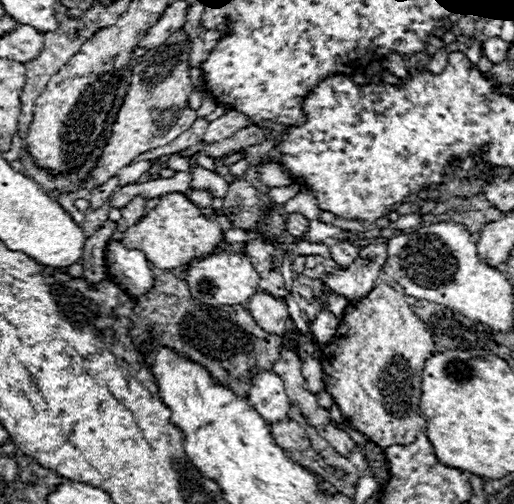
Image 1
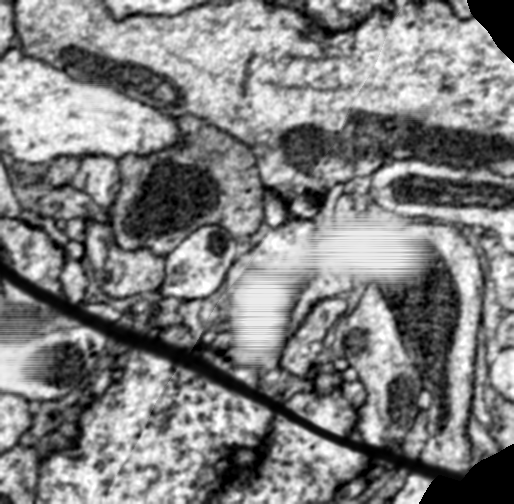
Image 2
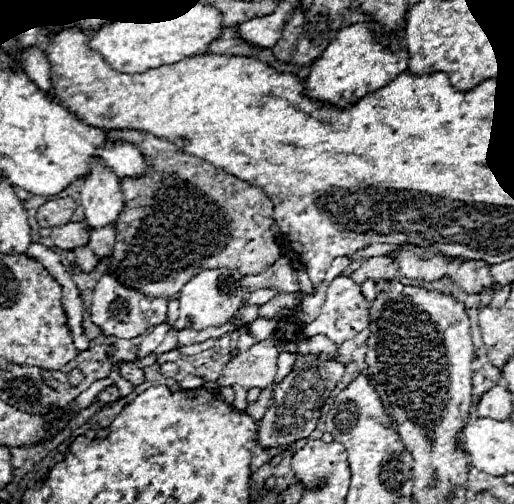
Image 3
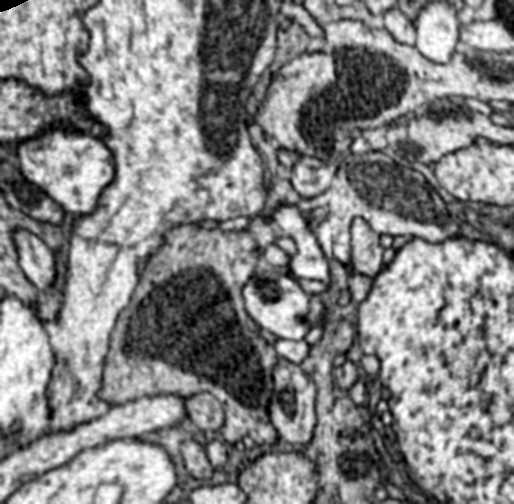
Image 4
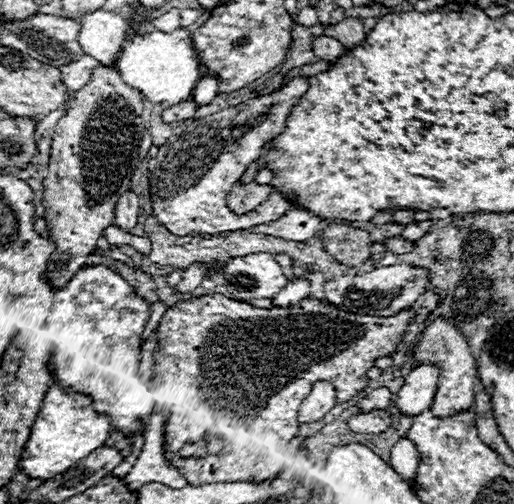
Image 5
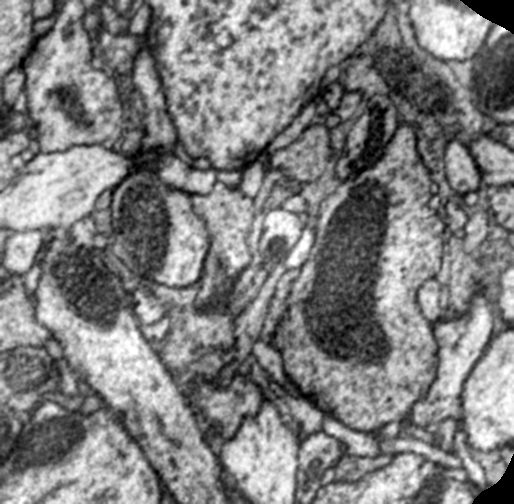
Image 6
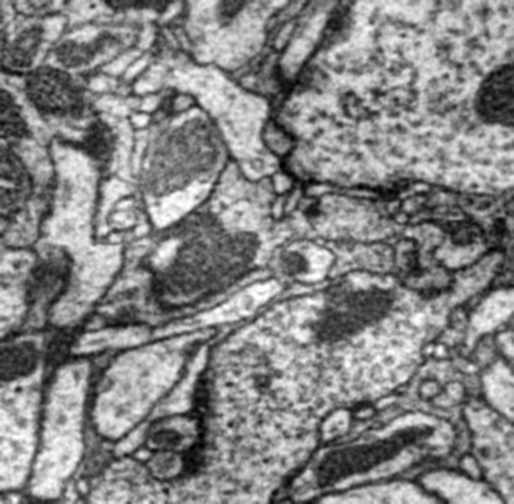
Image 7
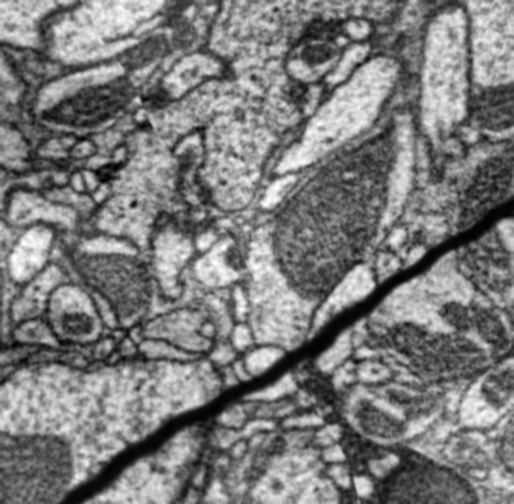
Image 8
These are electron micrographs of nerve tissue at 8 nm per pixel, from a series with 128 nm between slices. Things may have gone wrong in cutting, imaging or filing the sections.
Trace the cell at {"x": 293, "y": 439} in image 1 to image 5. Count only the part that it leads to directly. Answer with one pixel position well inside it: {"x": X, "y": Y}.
{"x": 378, "y": 421}

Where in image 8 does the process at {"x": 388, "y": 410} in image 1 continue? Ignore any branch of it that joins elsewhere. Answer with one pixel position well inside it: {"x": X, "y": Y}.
{"x": 6, "y": 148}

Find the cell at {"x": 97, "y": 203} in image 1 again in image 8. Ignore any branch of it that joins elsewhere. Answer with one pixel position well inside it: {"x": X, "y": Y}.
{"x": 387, "y": 265}

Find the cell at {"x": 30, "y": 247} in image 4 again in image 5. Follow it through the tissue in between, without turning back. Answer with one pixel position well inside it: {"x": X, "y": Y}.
{"x": 153, "y": 497}

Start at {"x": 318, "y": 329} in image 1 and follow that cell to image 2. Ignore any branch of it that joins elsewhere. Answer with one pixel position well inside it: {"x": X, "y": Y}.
{"x": 74, "y": 280}

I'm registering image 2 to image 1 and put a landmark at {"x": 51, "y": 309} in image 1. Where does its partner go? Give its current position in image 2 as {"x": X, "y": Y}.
{"x": 327, "y": 130}

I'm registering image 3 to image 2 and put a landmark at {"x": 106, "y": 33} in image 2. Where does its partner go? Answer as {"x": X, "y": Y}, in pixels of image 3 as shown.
{"x": 123, "y": 74}

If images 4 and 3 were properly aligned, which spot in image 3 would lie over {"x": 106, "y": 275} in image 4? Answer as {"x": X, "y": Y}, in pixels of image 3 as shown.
{"x": 224, "y": 122}

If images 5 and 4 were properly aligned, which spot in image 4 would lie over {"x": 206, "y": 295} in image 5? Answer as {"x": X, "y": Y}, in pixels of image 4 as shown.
{"x": 240, "y": 263}

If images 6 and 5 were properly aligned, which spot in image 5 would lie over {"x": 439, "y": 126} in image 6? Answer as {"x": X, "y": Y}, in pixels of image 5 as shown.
{"x": 451, "y": 328}

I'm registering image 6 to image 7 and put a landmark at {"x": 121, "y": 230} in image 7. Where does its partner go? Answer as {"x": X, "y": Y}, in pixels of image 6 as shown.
{"x": 162, "y": 326}

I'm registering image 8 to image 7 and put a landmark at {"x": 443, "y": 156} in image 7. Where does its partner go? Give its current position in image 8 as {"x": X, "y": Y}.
{"x": 87, "y": 399}

